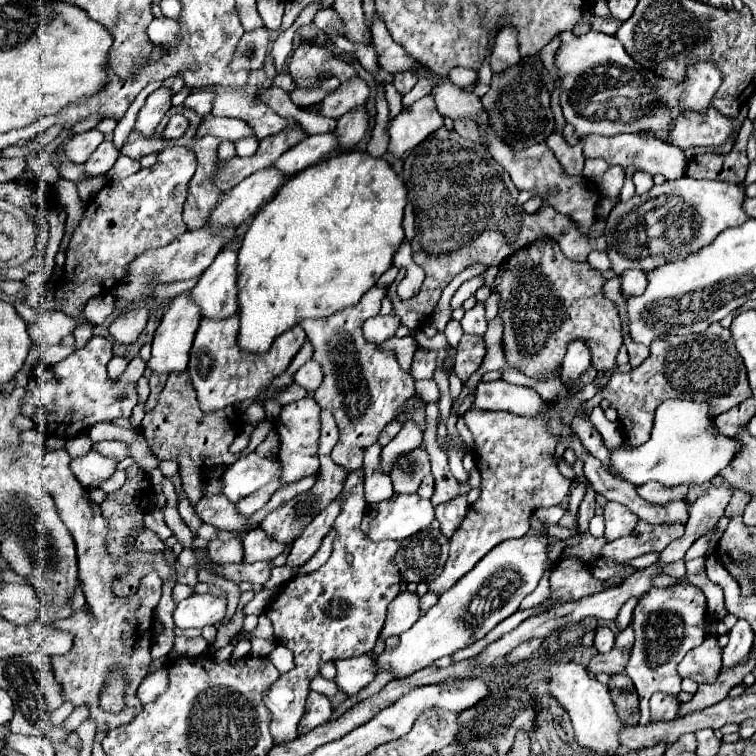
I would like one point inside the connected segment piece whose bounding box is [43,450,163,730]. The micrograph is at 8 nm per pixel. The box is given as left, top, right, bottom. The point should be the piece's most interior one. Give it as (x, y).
(117, 632)

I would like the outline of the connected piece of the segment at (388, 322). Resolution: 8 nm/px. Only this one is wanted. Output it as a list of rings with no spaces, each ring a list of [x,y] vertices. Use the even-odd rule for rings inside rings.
[[[389,314],[389,316],[375,316],[375,318],[369,318],[365,324],[363,324],[363,336],[367,338],[367,342],[371,344],[381,344],[385,342],[387,338],[393,338],[395,336],[395,330],[399,328],[401,320],[399,316],[395,314]]]

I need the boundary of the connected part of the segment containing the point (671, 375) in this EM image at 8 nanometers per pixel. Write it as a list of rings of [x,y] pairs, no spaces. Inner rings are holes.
[[[719,322],[711,324],[703,334],[689,336],[663,336],[651,344],[651,356],[629,372],[615,372],[611,382],[585,403],[585,416],[607,398],[619,412],[619,424],[631,446],[649,440],[653,430],[655,408],[667,398],[687,398],[709,404],[709,416],[719,416],[729,408],[741,404],[751,396],[747,370],[735,346],[731,346],[731,332]]]

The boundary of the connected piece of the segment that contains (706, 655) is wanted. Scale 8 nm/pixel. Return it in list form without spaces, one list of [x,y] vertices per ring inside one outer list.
[[[707,638],[699,648],[691,650],[679,664],[679,676],[691,678],[697,684],[713,684],[721,670],[721,646],[717,638]]]

